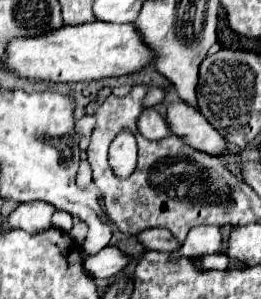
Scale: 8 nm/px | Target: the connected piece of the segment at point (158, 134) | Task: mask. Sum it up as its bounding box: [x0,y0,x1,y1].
[138,108,172,140]

